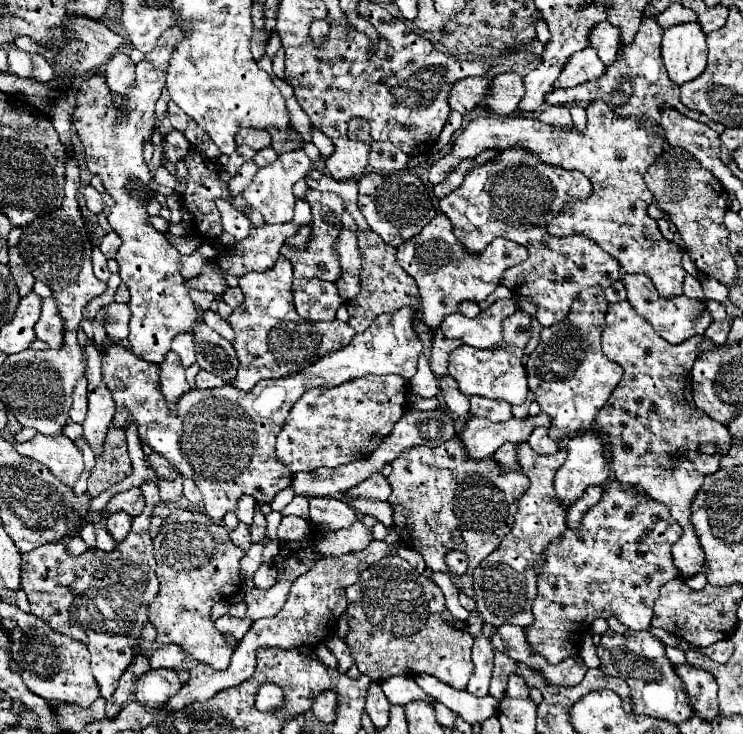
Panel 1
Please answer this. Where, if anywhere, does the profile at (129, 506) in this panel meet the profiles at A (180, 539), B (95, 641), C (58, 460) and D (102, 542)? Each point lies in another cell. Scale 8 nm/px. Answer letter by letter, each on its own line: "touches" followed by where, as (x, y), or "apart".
A: apart
B: touches (144, 501)
C: apart
D: apart

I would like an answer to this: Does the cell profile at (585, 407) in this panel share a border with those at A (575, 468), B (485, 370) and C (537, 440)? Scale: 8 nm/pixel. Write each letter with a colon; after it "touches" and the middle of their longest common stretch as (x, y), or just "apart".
A: touches (578, 434)
B: touches (527, 378)
C: touches (550, 436)

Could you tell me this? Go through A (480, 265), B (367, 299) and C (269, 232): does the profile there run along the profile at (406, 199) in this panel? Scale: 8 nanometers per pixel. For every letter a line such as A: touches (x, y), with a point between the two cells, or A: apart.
A: touches (418, 232)
B: touches (366, 220)
C: apart

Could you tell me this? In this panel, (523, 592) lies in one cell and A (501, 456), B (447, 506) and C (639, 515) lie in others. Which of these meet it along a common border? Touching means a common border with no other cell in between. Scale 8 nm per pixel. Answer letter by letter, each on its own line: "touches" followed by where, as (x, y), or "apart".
A: touches (516, 455)
B: touches (507, 533)
C: touches (537, 579)

